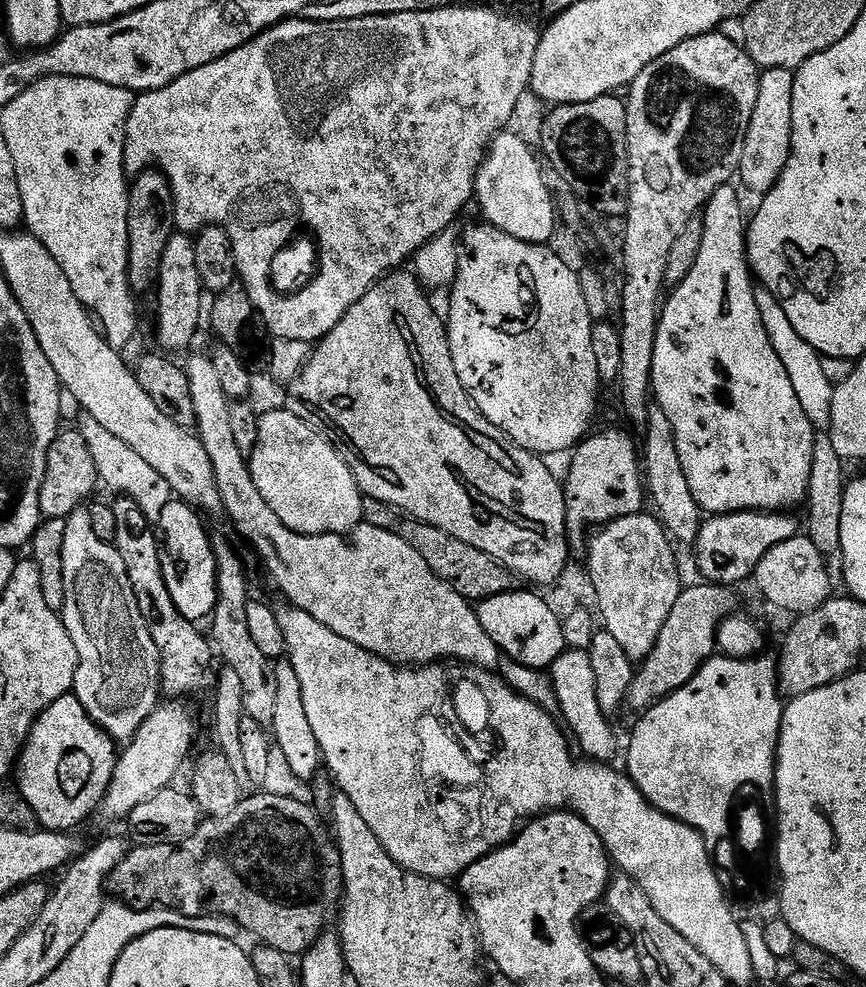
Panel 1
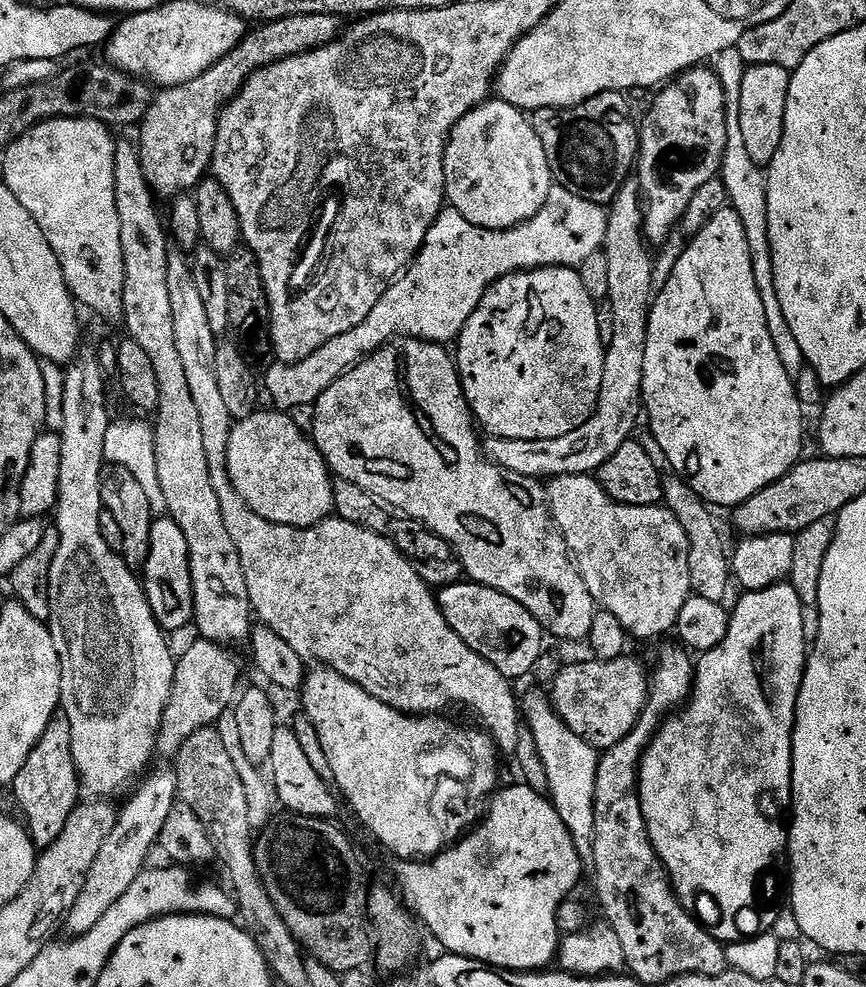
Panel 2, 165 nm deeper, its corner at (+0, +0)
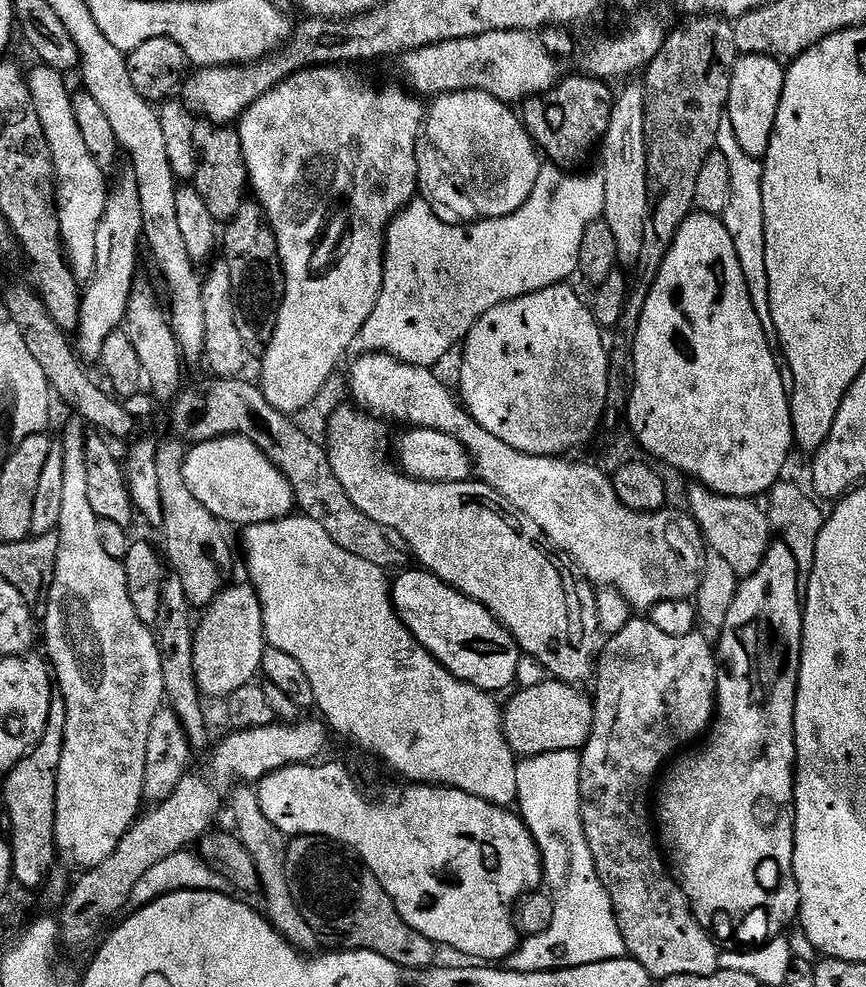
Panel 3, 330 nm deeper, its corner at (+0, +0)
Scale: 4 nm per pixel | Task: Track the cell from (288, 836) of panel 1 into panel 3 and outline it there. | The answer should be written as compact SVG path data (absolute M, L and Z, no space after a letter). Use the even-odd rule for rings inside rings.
M298 836L287 841L286 878L290 882L290 890L294 894L294 902L298 902L301 914L310 922L310 926L321 937L333 936L341 940L345 949L361 948L374 954L382 954L382 958L390 958L398 966L406 970L423 970L437 963L437 945L430 938L418 934L398 914L394 902L386 894L375 874L364 867L353 853L345 850L323 836Z

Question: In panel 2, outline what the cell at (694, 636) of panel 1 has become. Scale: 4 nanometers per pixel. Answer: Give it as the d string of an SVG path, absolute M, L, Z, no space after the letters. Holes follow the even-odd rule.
M631 654L617 660L589 658L585 664L568 664L561 667L557 678L550 685L550 703L558 718L578 738L597 750L618 746L634 728L648 701L650 672Z

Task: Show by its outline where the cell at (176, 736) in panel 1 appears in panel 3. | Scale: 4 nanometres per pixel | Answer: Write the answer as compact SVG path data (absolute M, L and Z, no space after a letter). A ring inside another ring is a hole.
M251 583L236 584L225 587L224 591L203 609L201 618L194 628L194 678L201 693L208 698L226 698L238 690L238 686L246 686L257 679L266 641L264 638L264 619L260 599L256 597L256 589Z

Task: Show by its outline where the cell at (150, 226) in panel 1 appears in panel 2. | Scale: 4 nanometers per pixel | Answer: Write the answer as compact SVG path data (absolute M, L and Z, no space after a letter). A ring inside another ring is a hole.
M302 14L301 16L287 16L281 20L267 21L263 26L247 33L238 47L230 50L206 74L198 74L190 82L182 82L173 88L159 89L152 97L150 110L146 110L143 120L138 125L140 140L138 139L138 151L142 170L146 174L146 182L152 187L157 197L180 197L191 193L201 180L209 175L212 166L213 148L216 145L216 131L220 121L220 113L224 105L230 103L244 87L244 83L256 73L257 68L265 68L279 60L285 60L288 56L297 56L303 52L309 52L315 48L326 46L334 42L342 35L341 17L330 14Z

